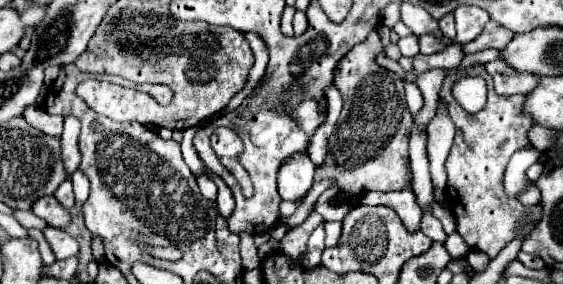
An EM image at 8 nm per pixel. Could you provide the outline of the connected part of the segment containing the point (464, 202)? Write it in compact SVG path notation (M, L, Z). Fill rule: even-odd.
M476 66L472 70L452 70L442 84L440 96L448 102L448 114L456 124L456 138L446 158L446 172L448 172L448 184L444 190L446 204L456 218L456 232L466 240L466 244L472 250L480 250L486 252L490 258L496 258L496 254L516 236L518 220L522 216L530 216L532 222L536 224L540 220L540 210L542 210L540 204L526 208L518 200L508 198L502 186L504 170L510 156L522 146L530 146L528 130L532 122L522 112L524 94L498 96L492 88L490 74L484 70L484 66ZM466 76L480 76L488 84L488 102L476 114L466 112L452 96L452 86Z

